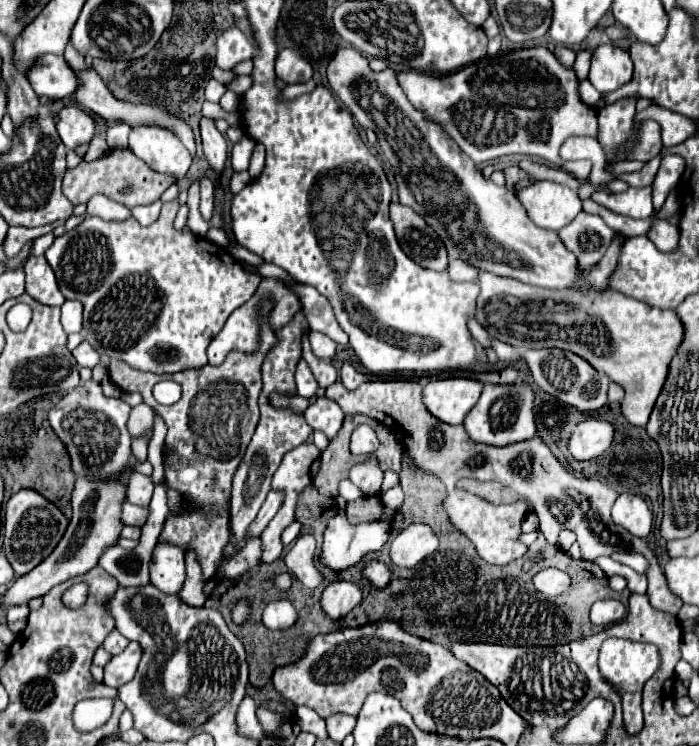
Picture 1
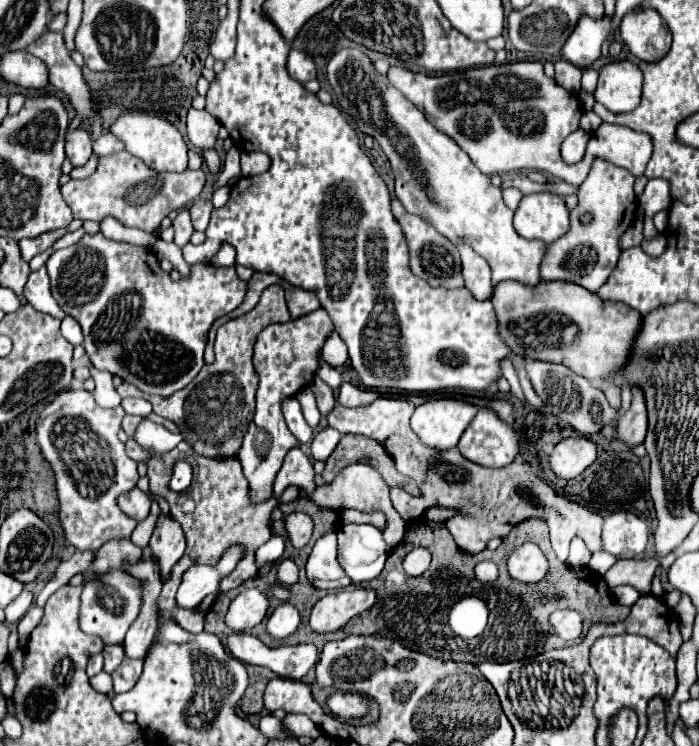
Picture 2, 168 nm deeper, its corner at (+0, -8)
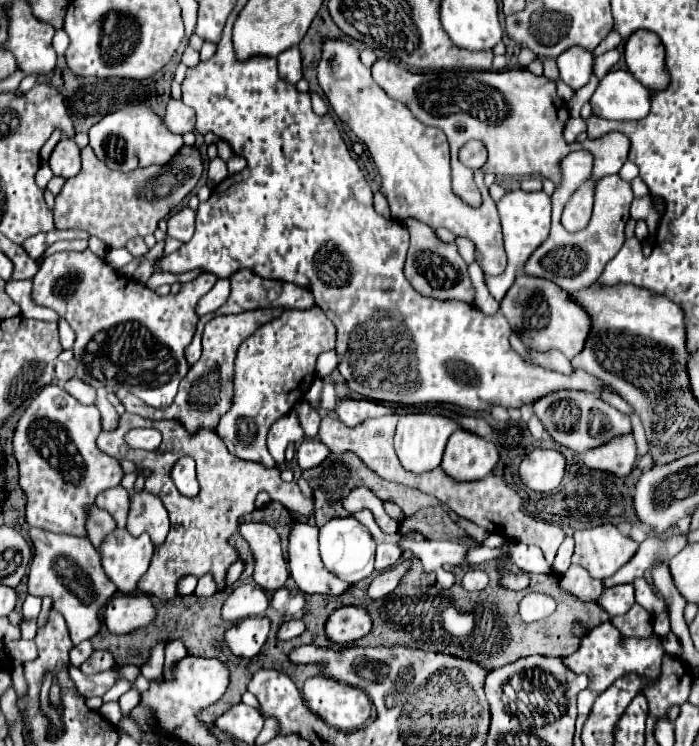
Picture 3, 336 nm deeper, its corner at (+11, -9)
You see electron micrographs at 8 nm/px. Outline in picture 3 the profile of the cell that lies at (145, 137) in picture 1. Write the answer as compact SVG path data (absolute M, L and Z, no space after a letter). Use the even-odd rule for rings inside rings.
M125 105L123 109L105 115L97 125L89 129L89 145L107 167L119 171L133 171L149 165L165 165L183 147L183 139L171 133L163 119L147 105Z

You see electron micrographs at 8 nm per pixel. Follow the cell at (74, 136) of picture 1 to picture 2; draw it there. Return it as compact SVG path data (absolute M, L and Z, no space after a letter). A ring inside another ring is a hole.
M78 128L66 134L66 158L72 166L84 166L92 154L92 138L86 130Z

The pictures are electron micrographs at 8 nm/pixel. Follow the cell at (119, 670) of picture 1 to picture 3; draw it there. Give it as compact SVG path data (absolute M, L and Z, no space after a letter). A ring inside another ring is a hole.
M119 527L99 547L101 565L121 593L133 593L137 589L137 581L149 569L153 553L155 545L149 535L133 537L127 529Z

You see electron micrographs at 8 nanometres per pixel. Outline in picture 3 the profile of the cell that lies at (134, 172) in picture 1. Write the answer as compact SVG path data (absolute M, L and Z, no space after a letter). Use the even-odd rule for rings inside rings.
M183 145L167 165L151 165L131 173L105 167L105 163L95 159L91 147L81 151L81 159L81 173L67 179L55 199L55 229L83 229L109 247L125 247L133 237L155 233L157 223L181 205L203 175L203 159L195 145Z

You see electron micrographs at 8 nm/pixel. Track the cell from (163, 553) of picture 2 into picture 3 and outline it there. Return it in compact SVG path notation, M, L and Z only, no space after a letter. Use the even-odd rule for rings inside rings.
M147 489L131 491L131 505L127 515L127 531L131 535L147 533L155 545L161 545L169 533L169 515L161 499Z

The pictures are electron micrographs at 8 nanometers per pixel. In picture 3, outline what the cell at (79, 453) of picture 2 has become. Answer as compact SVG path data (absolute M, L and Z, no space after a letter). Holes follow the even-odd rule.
M47 385L41 389L41 393L31 401L31 405L17 421L13 433L13 455L19 465L19 487L27 497L25 521L29 523L29 527L41 527L53 533L85 537L85 505L93 503L93 499L101 491L121 483L123 469L117 463L117 459L101 453L95 445L97 435L101 433L99 417L101 415L97 407L81 405L59 385Z

